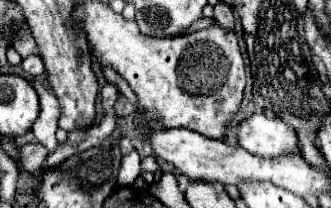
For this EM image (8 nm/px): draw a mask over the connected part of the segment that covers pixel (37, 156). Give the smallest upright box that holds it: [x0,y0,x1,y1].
[20,143,48,173]

